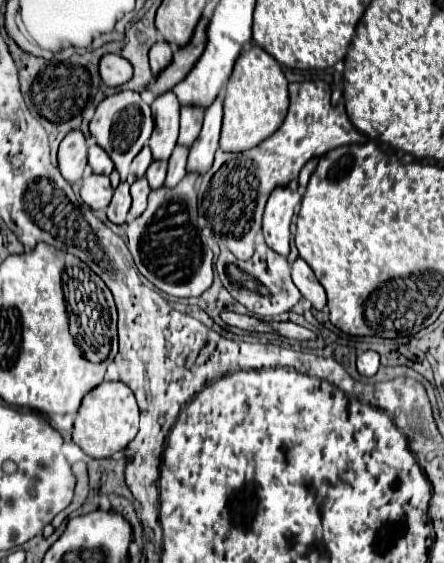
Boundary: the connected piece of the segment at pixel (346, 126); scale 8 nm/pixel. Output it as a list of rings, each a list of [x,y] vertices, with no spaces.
[[[290,83],[290,109],[280,129],[250,151],[218,151],[210,179],[204,179],[204,187],[200,189],[200,209],[212,223],[218,245],[230,249],[238,259],[250,259],[254,253],[254,237],[262,229],[262,211],[272,189],[296,179],[310,157],[320,157],[334,147],[362,141],[366,143],[368,137],[352,127],[344,107],[332,107],[328,83]]]

